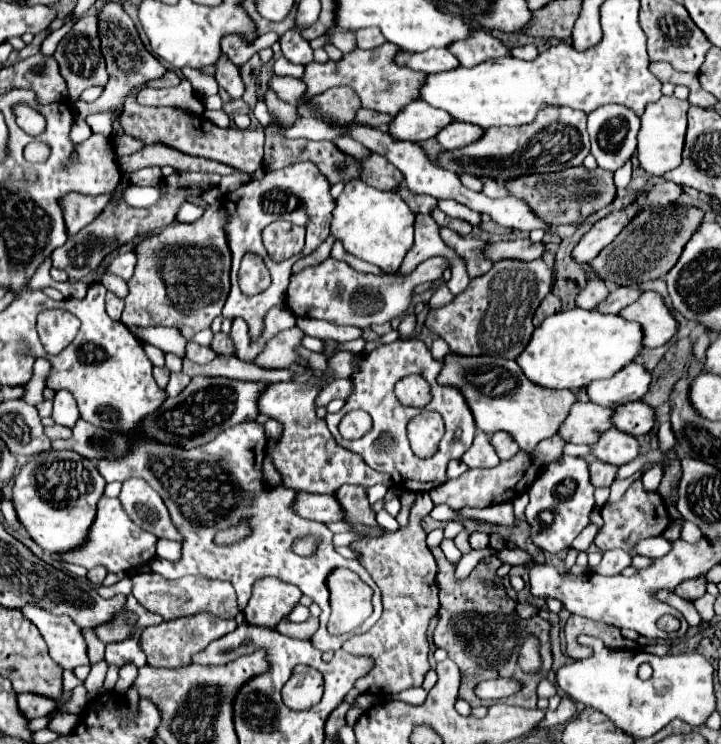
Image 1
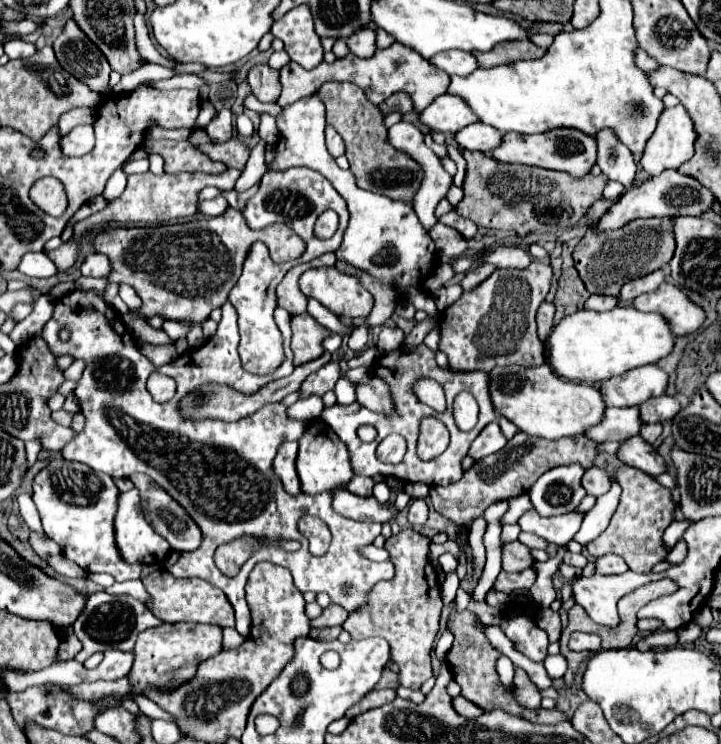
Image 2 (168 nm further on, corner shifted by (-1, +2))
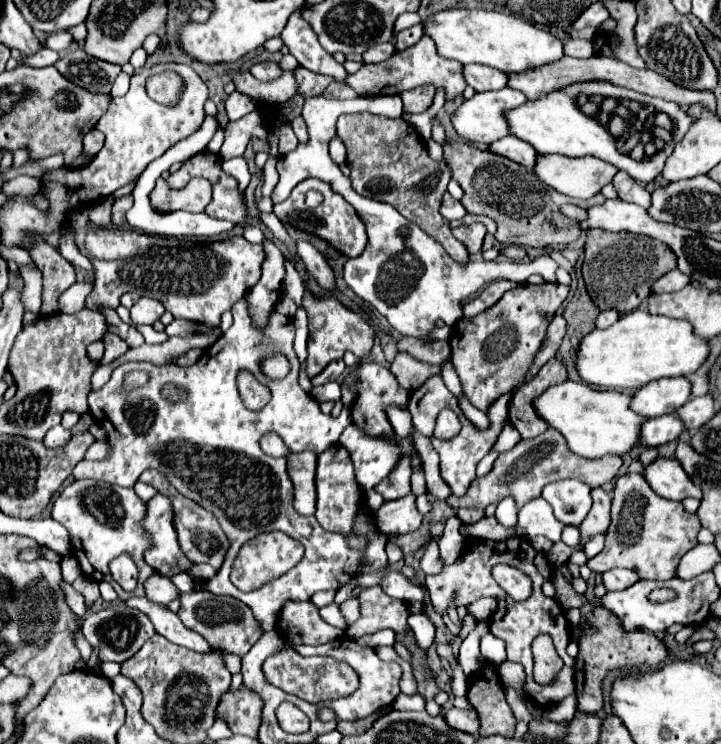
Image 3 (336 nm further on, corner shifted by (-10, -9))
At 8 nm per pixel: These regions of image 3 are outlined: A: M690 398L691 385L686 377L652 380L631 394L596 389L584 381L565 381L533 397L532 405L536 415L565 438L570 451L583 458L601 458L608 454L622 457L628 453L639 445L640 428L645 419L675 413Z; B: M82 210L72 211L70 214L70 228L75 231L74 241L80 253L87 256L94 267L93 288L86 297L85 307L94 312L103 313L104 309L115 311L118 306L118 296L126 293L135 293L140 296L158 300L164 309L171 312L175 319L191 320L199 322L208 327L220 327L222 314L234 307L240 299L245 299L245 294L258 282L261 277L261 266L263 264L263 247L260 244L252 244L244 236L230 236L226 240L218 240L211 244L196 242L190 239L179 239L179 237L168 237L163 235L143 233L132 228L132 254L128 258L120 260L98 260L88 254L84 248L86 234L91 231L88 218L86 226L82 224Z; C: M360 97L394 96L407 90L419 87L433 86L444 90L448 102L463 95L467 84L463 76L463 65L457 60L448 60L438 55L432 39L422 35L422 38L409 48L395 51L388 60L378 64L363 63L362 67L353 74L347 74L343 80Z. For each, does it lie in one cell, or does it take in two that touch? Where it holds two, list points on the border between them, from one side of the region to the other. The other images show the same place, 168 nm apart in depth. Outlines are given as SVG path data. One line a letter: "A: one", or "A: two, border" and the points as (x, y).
A: two, border (631, 394), (629, 406), (644, 419)
B: one
C: one

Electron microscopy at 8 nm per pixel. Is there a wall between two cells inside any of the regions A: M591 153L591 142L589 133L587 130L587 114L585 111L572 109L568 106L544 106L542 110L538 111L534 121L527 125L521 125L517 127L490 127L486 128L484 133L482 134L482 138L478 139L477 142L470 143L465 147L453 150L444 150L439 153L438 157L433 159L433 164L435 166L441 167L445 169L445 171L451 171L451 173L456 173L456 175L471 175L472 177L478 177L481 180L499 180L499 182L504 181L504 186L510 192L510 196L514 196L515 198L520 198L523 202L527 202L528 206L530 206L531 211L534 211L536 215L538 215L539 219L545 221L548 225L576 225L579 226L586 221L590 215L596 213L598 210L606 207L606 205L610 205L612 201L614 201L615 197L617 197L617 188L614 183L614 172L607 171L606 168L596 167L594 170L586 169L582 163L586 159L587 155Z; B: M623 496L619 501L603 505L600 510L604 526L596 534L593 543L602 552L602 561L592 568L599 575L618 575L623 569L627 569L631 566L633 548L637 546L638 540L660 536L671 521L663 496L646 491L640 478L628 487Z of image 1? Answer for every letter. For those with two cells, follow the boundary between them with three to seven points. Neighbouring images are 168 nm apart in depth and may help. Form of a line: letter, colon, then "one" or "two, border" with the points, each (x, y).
A: two, border (582, 165), (569, 166), (547, 173), (523, 174), (504, 181)
B: two, border (602, 552), (610, 548), (622, 548), (632, 556)

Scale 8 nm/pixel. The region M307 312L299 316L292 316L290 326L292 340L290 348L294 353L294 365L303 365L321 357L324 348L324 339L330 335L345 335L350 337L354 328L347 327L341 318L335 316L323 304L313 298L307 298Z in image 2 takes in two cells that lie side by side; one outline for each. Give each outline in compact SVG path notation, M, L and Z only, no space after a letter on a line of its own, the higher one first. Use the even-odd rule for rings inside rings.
M307 298L307 312L312 315L323 325L326 329L331 330L333 334L345 335L350 337L354 328L347 327L341 322L341 318L335 316L327 307L323 304L319 304L319 301L313 298Z
M309 313L292 316L290 326L292 330L290 348L294 353L294 365L296 366L321 357L323 352L326 352L324 339L334 335Z

